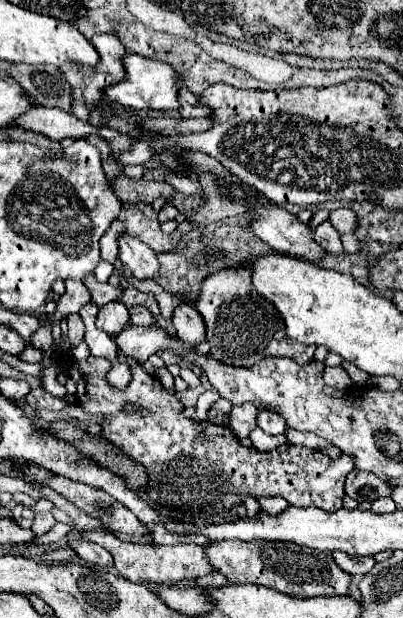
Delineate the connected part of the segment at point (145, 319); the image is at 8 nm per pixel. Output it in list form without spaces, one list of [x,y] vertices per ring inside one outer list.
[[[134,305],[134,307],[130,307],[128,311],[130,311],[128,327],[132,327],[132,325],[146,325],[146,327],[152,327],[152,325],[156,323],[154,315],[152,315],[146,307],[142,307],[142,305]]]

